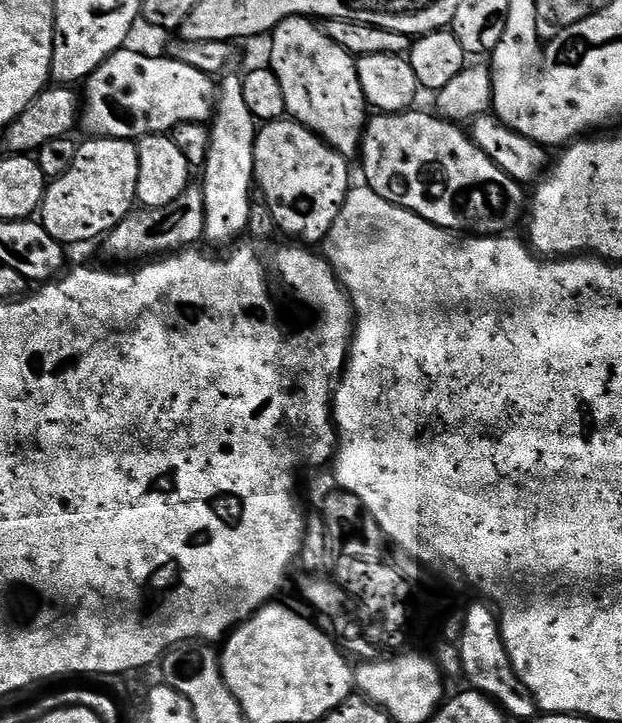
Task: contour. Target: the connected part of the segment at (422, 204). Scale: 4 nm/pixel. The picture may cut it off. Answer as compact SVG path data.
M409 110L407 112L386 112L376 114L369 119L364 125L364 140L360 143L358 160L364 163L364 180L363 183L367 187L374 190L374 194L378 194L382 198L386 198L386 202L390 202L399 208L410 210L414 214L418 214L426 222L430 222L439 228L447 228L456 234L479 234L481 237L494 236L497 234L507 233L507 228L512 228L520 219L523 221L526 216L526 196L524 200L525 185L519 184L514 178L510 178L510 174L506 174L494 162L490 162L490 158L486 158L486 154L482 154L482 150L478 150L478 146L472 140L471 135L463 127L451 123L439 115L428 112L416 112L417 110Z

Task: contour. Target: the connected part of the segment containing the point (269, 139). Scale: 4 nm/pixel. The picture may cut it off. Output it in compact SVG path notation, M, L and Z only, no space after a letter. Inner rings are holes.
M291 118L272 120L257 131L254 146L255 187L259 195L267 200L277 229L281 233L293 236L296 239L293 241L301 245L316 246L328 239L328 232L334 226L348 197L350 187L348 164L350 164L349 157L338 154L338 150L334 150L327 142L320 139L317 132L311 132L297 120Z

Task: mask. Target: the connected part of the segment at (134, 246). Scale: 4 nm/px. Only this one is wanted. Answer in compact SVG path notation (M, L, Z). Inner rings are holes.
M189 186L185 192L181 194L174 202L170 202L170 206L162 206L161 208L144 208L143 210L134 210L128 217L126 217L118 227L112 229L106 237L108 243L108 252L116 260L136 260L132 262L144 262L149 258L160 258L165 254L171 253L173 250L188 250L193 246L199 245L204 240L204 227L206 226L206 206L204 205L204 189L200 186Z

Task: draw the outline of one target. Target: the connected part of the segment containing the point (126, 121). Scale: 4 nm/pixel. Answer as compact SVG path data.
M132 46L118 49L94 74L83 81L82 111L78 121L79 127L88 131L89 137L109 136L119 140L139 142L144 136L158 136L171 133L173 128L186 122L203 124L211 121L216 111L218 84L215 79L202 70L194 70L194 66L186 66L186 62L178 62L167 54L147 56L144 52L135 52Z

